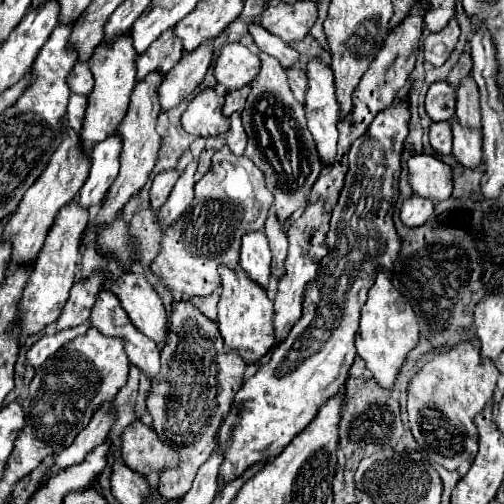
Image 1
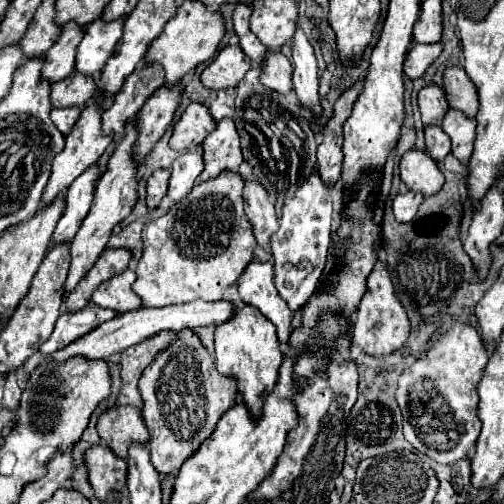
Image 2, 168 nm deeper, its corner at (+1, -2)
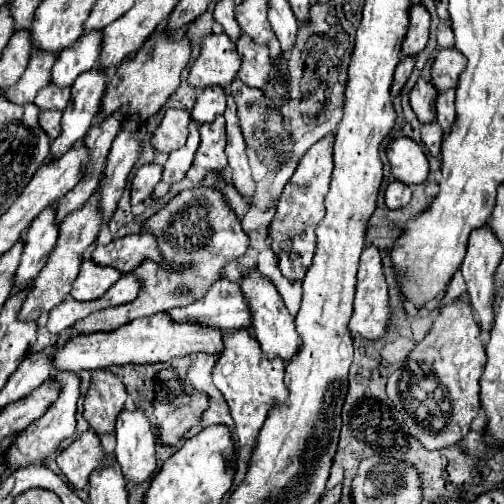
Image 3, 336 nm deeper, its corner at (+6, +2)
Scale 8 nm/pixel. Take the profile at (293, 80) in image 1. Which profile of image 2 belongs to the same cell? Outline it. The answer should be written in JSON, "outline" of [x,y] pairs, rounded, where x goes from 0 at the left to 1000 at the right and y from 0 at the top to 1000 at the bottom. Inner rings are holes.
{"outline":[[[538,105],[530,109],[526,125],[518,125],[522,149],[518,165],[534,177],[546,177],[554,185],[581,185],[581,129],[562,105]]]}

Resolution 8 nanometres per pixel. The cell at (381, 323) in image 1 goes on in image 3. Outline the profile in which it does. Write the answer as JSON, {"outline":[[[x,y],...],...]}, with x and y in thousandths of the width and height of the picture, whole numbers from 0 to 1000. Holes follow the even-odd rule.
{"outline":[[[742,486],[726,490],[714,510],[714,538],[710,538],[710,565],[706,565],[706,593],[702,593],[702,621],[694,633],[694,657],[714,661],[726,673],[754,673],[766,661],[766,641],[774,633],[774,609],[770,609],[770,573],[766,554],[758,538],[754,502]]]}

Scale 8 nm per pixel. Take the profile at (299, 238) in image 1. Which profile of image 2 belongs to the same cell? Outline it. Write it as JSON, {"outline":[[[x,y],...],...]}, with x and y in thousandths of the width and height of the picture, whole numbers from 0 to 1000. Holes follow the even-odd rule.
{"outline":[[[621,343],[609,363],[585,383],[585,391],[565,399],[562,427],[554,435],[554,458],[542,466],[538,482],[546,526],[542,562],[550,569],[550,581],[569,597],[577,621],[593,617],[629,573],[649,522],[649,494],[657,486],[657,438],[661,403],[653,367],[637,363],[633,347]]]}

